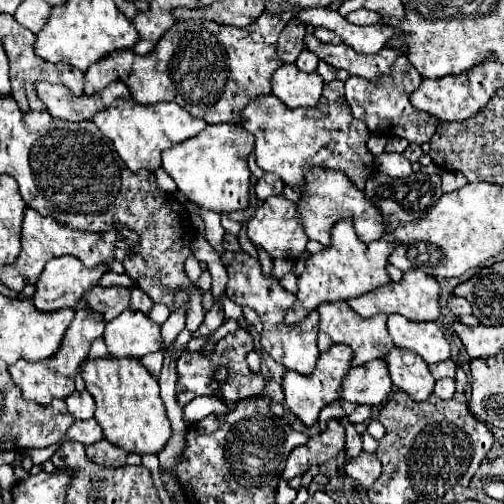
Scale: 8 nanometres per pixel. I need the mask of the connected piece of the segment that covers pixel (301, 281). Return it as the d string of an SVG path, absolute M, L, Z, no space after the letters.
M339 220L339 224L331 230L331 244L323 248L321 252L309 254L305 260L305 270L297 278L297 300L291 310L285 314L287 324L297 324L303 320L311 310L315 310L323 302L339 302L347 298L357 298L375 286L383 286L391 282L391 278L385 272L387 258L393 252L395 244L387 242L385 238L363 242L357 238L353 222L351 220Z

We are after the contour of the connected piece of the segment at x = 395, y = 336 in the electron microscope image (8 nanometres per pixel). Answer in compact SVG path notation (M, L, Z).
M391 314L389 336L395 346L417 352L429 366L449 358L449 342L437 322L413 322L401 314Z

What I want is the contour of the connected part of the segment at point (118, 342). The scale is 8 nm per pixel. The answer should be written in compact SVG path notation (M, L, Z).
M127 308L115 320L111 320L105 328L105 342L111 356L135 356L141 358L145 354L161 350L161 332L159 324L155 324L147 314Z

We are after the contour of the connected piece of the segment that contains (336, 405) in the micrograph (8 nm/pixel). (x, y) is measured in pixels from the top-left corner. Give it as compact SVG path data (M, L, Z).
M335 400L335 402L327 404L327 408L325 408L325 410L321 410L319 424L321 424L321 428L325 428L325 422L327 422L327 420L331 420L331 418L339 420L339 418L343 418L343 416L345 416L345 410L341 408L341 402L339 402L339 400Z

